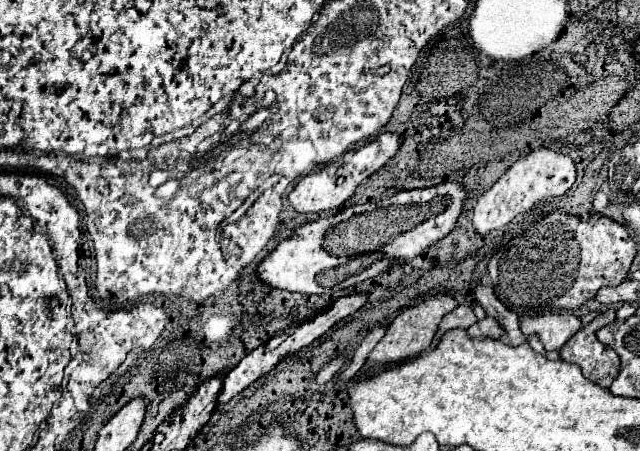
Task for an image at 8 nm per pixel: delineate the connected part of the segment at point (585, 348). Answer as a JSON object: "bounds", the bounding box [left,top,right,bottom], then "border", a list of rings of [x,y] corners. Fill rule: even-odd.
{"bounds":[558,309,620,387],"border":[[[606,309],[604,313],[596,315],[590,325],[582,327],[572,339],[568,339],[558,351],[562,361],[576,363],[582,369],[584,377],[600,387],[610,387],[620,371],[620,357],[596,339],[596,329],[614,319],[616,311]]]}

